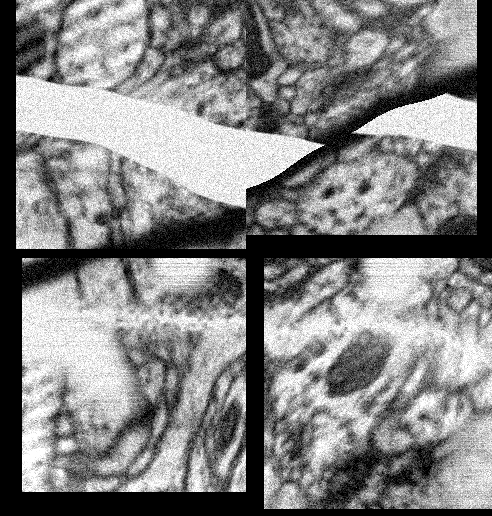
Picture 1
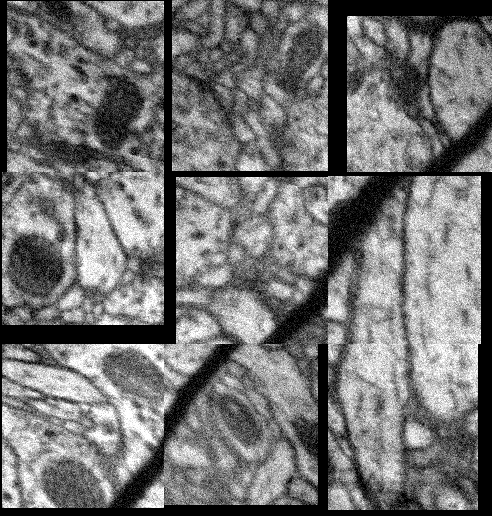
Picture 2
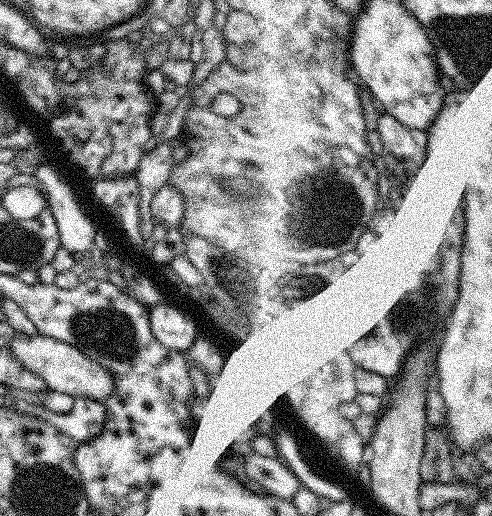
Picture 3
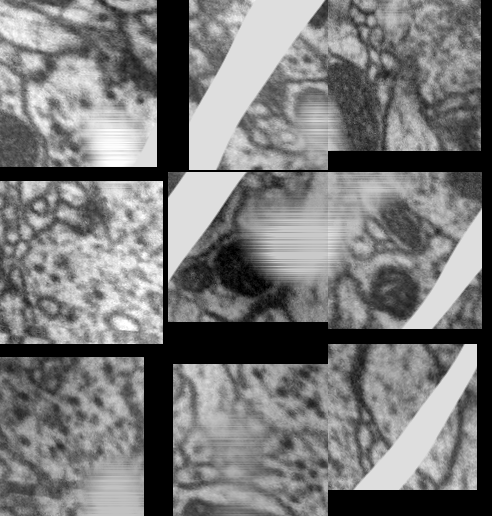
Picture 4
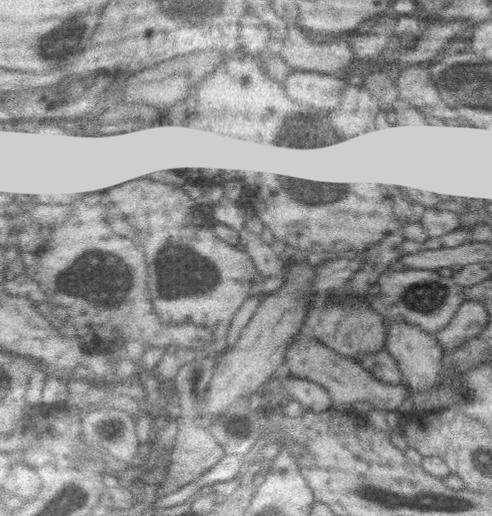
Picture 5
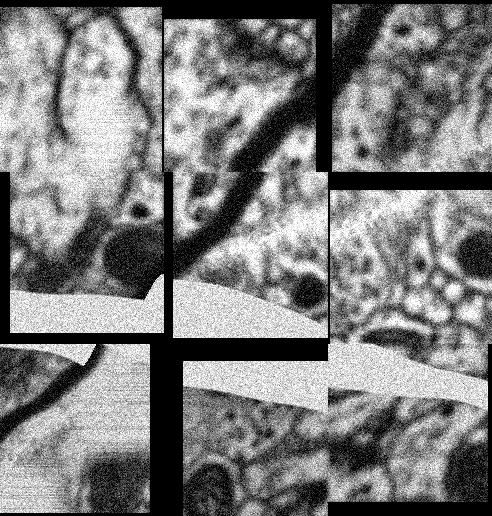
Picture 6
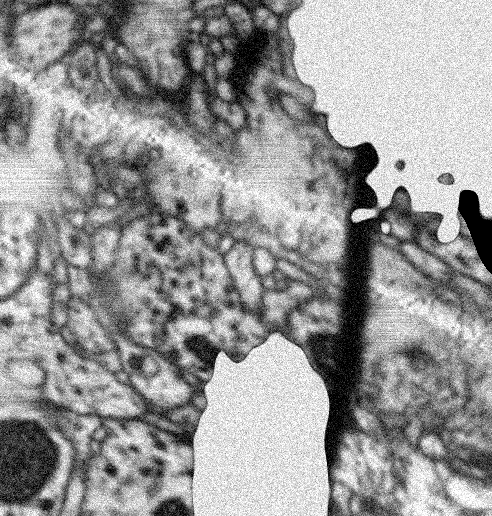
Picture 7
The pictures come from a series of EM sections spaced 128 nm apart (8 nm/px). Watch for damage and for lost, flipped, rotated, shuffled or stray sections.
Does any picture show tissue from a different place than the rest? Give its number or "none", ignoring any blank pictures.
5

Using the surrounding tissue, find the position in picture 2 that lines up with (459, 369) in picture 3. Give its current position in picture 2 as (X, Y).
(423, 315)

